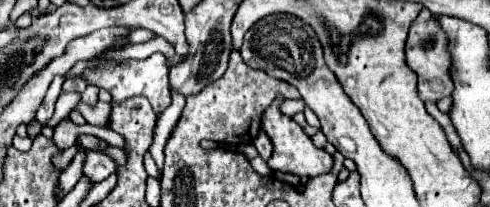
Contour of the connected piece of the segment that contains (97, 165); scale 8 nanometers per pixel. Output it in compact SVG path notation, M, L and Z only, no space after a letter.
M88 152L88 164L84 166L84 174L94 180L100 182L104 178L108 178L112 172L116 172L116 160L112 156L108 156L106 152Z

